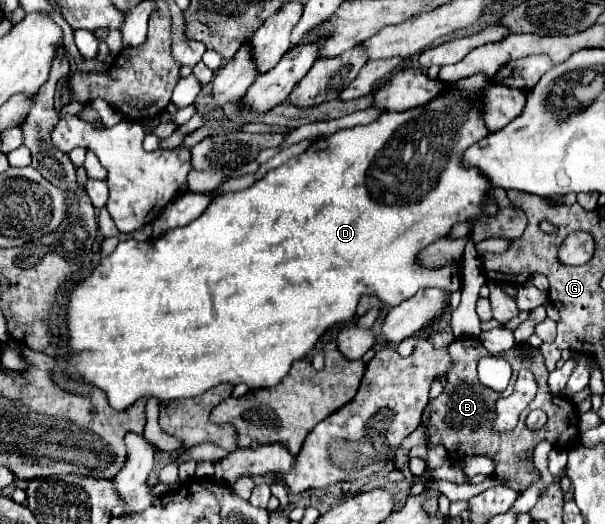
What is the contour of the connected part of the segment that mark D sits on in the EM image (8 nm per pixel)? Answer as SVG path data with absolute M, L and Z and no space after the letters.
M547 54L543 56L523 56L523 60L515 60L511 64L503 64L499 68L499 74L495 78L489 76L469 76L467 80L459 80L455 84L447 84L445 92L435 96L435 100L429 100L429 104L423 104L419 108L411 108L405 112L381 112L377 120L365 126L355 128L343 128L335 132L329 138L315 140L303 154L289 158L283 166L277 170L269 170L261 180L257 180L253 186L241 192L227 192L223 196L217 196L207 210L193 220L191 224L183 228L175 228L155 240L137 242L137 240L125 240L119 242L111 256L103 258L101 264L93 270L89 278L85 278L75 290L71 292L67 320L69 320L69 348L73 350L71 362L67 366L67 372L75 378L81 378L85 384L93 384L107 392L109 404L115 410L129 408L137 398L145 396L157 396L159 400L179 400L179 398L195 398L207 392L209 388L217 384L247 384L253 388L269 388L287 376L291 370L291 364L295 360L303 360L311 354L315 344L321 340L321 336L333 328L353 322L359 298L363 296L375 296L383 304L397 306L409 296L413 296L419 288L439 288L447 298L461 288L461 272L453 268L423 268L417 264L419 252L433 244L435 240L441 240L449 236L451 228L457 222L475 220L487 212L487 216L495 216L495 204L491 204L491 184L479 176L479 168L467 168L463 166L463 152L471 146L483 140L483 136L489 136L491 130L487 128L483 120L483 92L489 86L501 84L499 76L505 76L509 80L519 80L519 90L529 92L535 88L535 84L541 80L541 76L551 70L551 58Z

